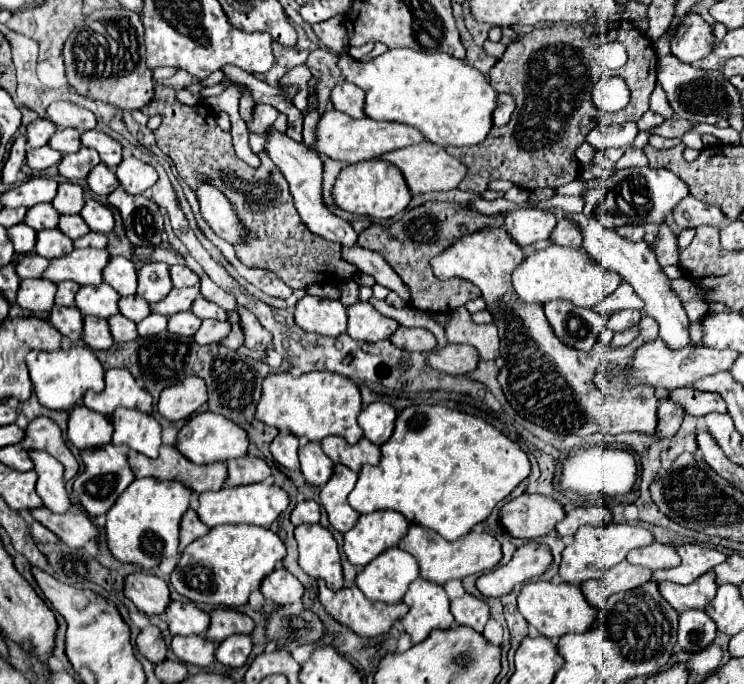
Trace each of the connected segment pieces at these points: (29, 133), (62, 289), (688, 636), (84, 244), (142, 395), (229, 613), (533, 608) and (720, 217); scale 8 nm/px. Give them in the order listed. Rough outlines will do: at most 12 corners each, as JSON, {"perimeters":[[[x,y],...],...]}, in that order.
{"perimeters":[[[48,118],[28,124],[26,138],[30,148],[46,146],[56,124]],[[72,280],[58,284],[56,304],[74,306],[80,284]],[[704,610],[680,614],[678,644],[702,652],[716,638]],[[90,232],[74,240],[74,248],[104,248],[106,236]],[[124,368],[106,372],[102,392],[82,404],[110,416],[116,406],[150,414],[152,398]],[[232,608],[210,612],[204,636],[250,634],[250,616]],[[530,580],[518,612],[546,638],[586,632],[596,618],[574,584]],[[694,196],[684,198],[672,220],[684,230],[724,226],[720,208]]]}

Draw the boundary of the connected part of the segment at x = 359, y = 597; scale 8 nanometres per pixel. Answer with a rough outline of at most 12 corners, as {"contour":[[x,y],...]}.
{"contour":[[318,580],[320,602],[360,636],[382,636],[408,604],[368,602],[356,586],[334,592]]}

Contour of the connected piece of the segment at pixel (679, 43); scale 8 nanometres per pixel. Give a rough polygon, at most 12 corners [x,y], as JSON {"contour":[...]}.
{"contour":[[690,12],[672,40],[686,64],[714,48],[714,28]]}

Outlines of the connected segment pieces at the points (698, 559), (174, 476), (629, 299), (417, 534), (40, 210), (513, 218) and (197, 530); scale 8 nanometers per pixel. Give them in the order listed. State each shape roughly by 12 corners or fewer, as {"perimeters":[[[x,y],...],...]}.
{"perimeters":[[[696,544],[678,548],[682,564],[656,570],[654,582],[690,584],[726,556]],[[176,444],[158,458],[128,454],[136,478],[180,480],[196,494],[220,490],[226,464],[194,464]],[[622,282],[594,306],[602,316],[622,308],[644,308],[632,284]],[[412,524],[398,546],[434,584],[492,570],[500,542],[474,530],[448,542]],[[36,204],[24,222],[40,232],[56,228],[60,214],[52,204]],[[544,210],[506,214],[506,232],[528,246],[546,240],[556,216]],[[190,508],[180,524],[180,552],[210,532]]]}

